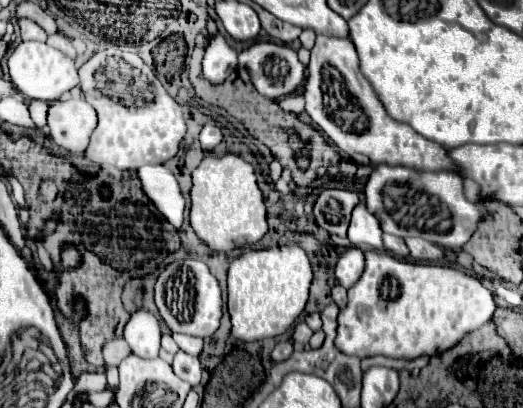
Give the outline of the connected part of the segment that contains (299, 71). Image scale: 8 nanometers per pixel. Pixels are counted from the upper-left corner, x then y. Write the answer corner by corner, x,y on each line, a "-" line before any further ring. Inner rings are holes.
254,42
252,46
248,46
246,50
240,52
238,62
240,62
240,66
244,66
248,70
256,90
262,96
268,96
272,100
278,100
278,98
294,92
304,80
304,66
298,62
296,52
292,48
288,48
288,46
282,46
282,44
-
270,70
274,70
274,72
270,74

